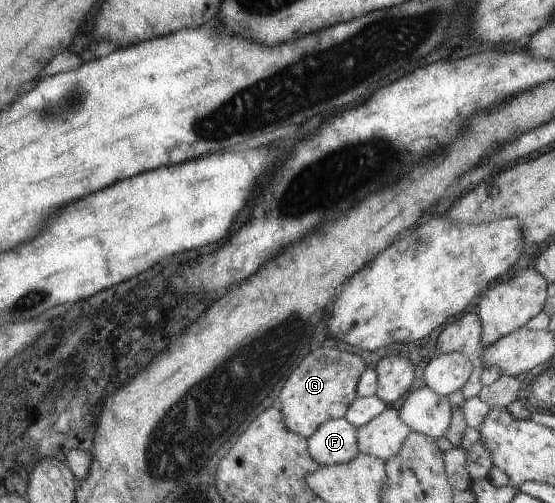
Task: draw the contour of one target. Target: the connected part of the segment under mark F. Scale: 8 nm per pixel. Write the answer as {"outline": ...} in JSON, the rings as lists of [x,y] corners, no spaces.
{"outline":[[[343,416],[323,422],[307,438],[308,454],[320,465],[337,465],[358,454],[358,430]]]}

